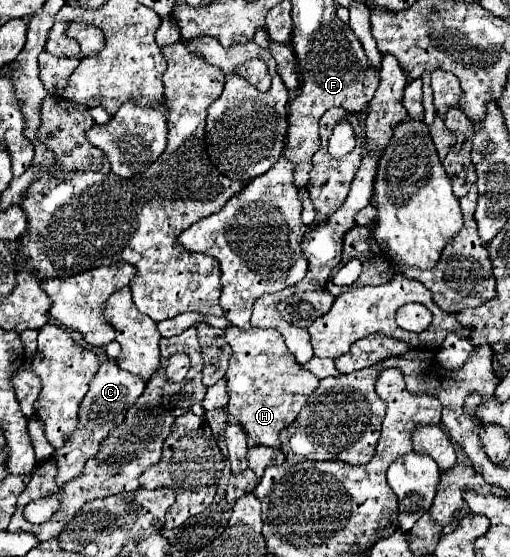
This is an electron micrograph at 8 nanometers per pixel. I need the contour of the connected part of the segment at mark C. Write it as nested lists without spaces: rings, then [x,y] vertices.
[[[104,361],[100,365],[100,369],[96,371],[96,375],[90,381],[90,389],[80,405],[80,429],[76,429],[76,433],[72,433],[72,437],[68,437],[64,449],[54,451],[54,459],[58,463],[58,475],[56,475],[56,483],[62,487],[66,481],[70,481],[72,477],[76,477],[82,469],[84,463],[96,455],[96,449],[100,445],[100,441],[108,435],[108,431],[116,425],[120,425],[120,421],[124,419],[124,413],[130,405],[134,405],[134,401],[144,393],[146,383],[142,377],[132,375],[130,371],[120,369],[114,361]]]

